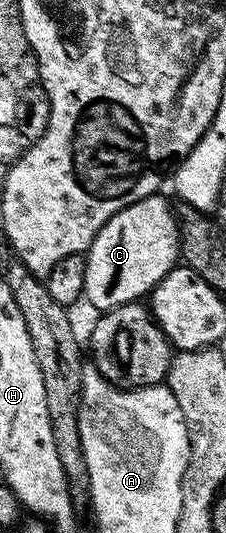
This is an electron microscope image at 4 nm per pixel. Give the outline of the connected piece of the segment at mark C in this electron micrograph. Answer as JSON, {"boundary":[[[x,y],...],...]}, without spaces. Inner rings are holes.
{"boundary":[[[151,194],[148,198],[137,200],[114,214],[97,232],[97,236],[91,242],[91,249],[85,254],[87,267],[83,293],[86,301],[91,301],[96,306],[96,311],[102,312],[150,295],[155,285],[180,261],[178,228],[172,203],[167,203],[159,194]]]}

